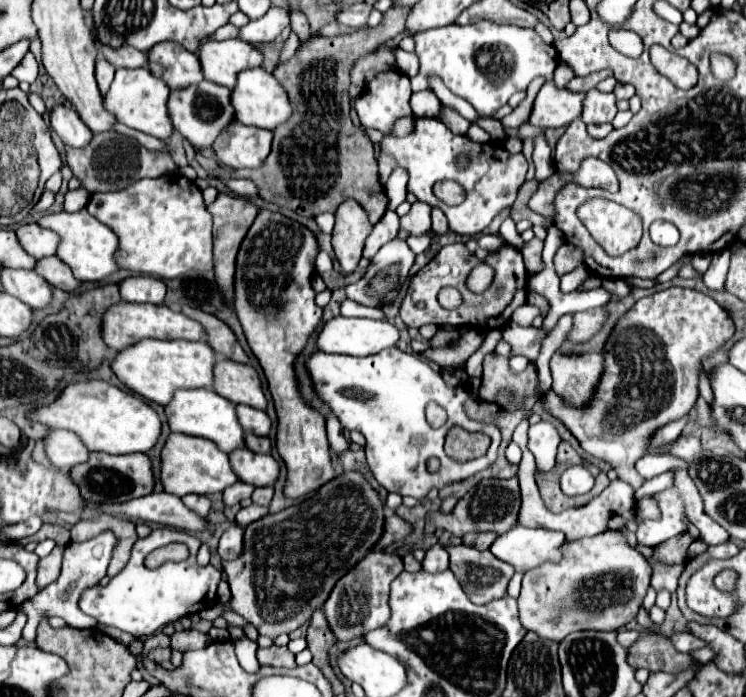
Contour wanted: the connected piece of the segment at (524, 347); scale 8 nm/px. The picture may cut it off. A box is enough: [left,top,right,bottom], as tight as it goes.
[503,322,551,360]

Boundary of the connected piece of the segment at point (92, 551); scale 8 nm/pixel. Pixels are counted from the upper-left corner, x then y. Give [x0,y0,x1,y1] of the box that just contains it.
[17,532,117,642]

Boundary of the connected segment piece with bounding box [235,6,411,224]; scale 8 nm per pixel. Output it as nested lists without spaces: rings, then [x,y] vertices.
[[[395,6],[383,14],[379,26],[357,30],[353,34],[335,38],[313,36],[297,48],[293,58],[275,68],[273,76],[289,92],[293,116],[273,132],[273,150],[259,170],[235,172],[237,176],[251,178],[265,202],[289,208],[305,218],[315,218],[323,212],[335,214],[341,202],[353,198],[367,212],[371,224],[381,220],[389,200],[377,176],[373,144],[349,118],[349,74],[355,62],[365,54],[371,54],[371,50],[383,42],[405,32],[409,10],[411,6]]]

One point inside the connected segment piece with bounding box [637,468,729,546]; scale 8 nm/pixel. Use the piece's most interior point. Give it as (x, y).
(685, 498)

